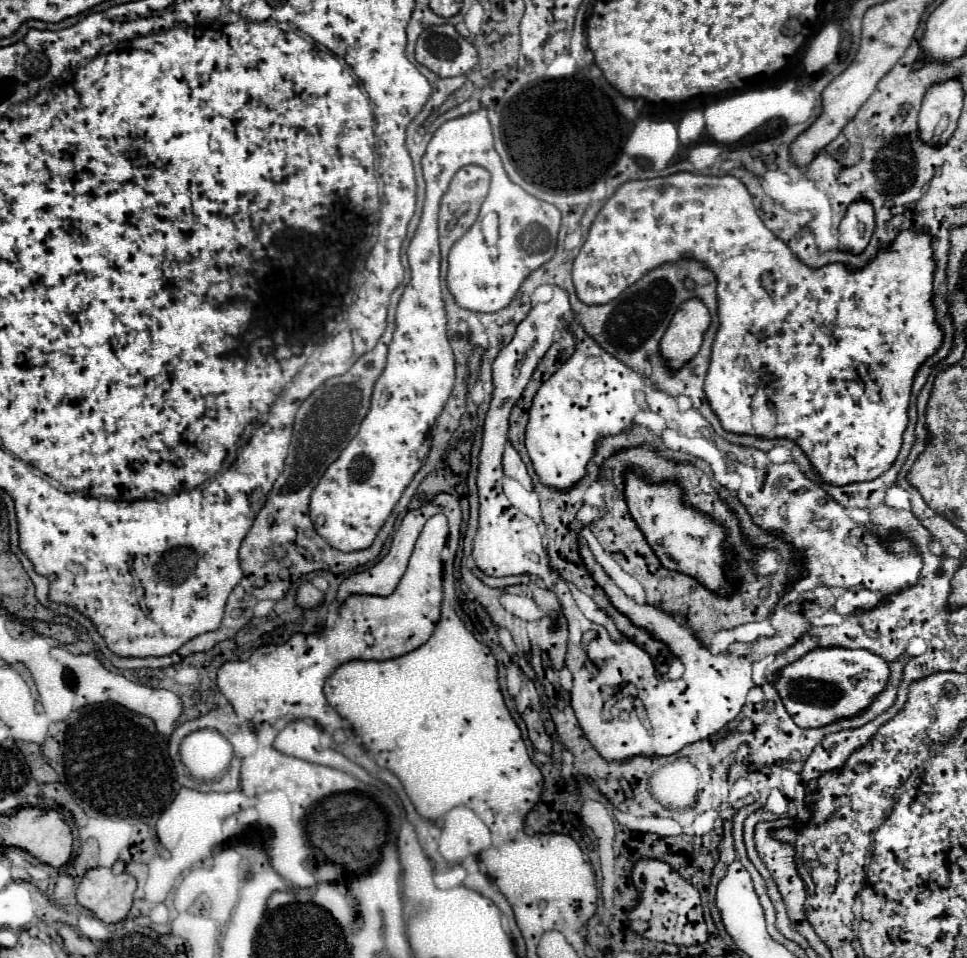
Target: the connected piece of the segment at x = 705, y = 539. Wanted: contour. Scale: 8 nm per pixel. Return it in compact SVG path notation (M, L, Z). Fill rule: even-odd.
M627 473L625 499L633 519L637 521L639 529L643 531L647 543L651 545L663 567L691 575L711 591L723 595L731 593L733 587L725 581L723 575L723 565L729 561L729 553L723 551L725 531L707 515L683 505L683 493L677 483L651 485L643 475Z

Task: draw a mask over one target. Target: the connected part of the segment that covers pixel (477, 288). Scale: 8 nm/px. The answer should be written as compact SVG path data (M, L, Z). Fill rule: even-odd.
M487 165L493 177L493 191L489 191L483 213L475 225L451 247L447 287L455 297L455 303L469 311L493 313L511 303L521 283L543 263L555 255L557 233L561 227L561 213L555 205L529 195L515 185L503 165ZM495 215L493 233L487 235L487 221Z

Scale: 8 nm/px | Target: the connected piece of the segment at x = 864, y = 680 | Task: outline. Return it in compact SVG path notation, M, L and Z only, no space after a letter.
M815 647L797 661L785 665L775 675L775 689L799 727L823 727L839 717L853 717L865 711L873 697L881 693L889 679L885 659L865 649Z

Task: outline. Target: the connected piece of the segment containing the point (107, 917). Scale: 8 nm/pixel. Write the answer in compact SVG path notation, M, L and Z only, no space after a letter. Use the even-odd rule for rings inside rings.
M95 867L85 873L77 887L77 901L103 923L119 923L127 917L137 881L127 873L115 875L111 869Z

